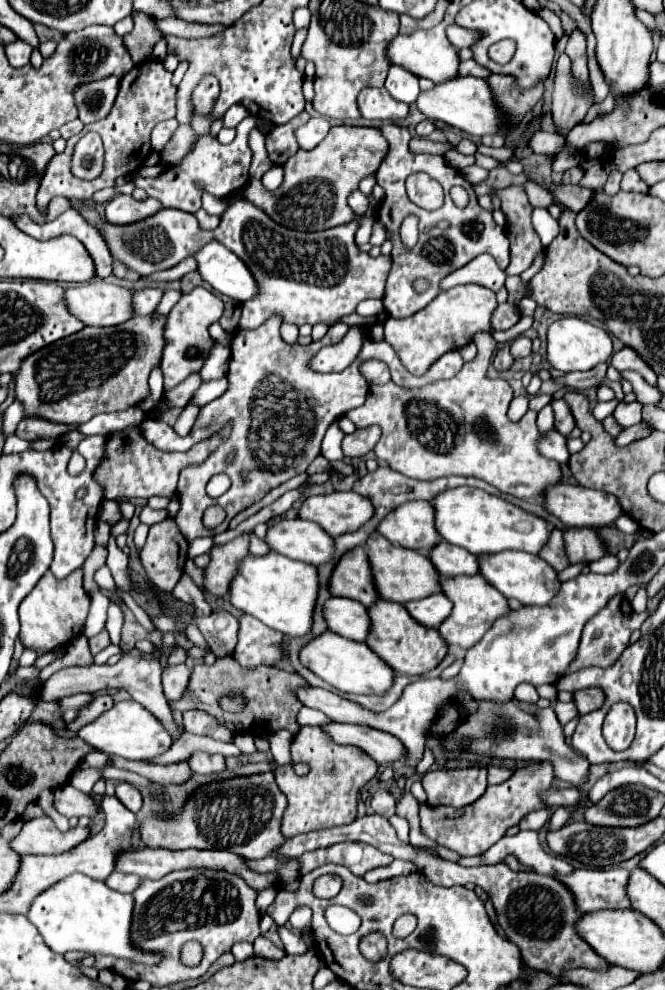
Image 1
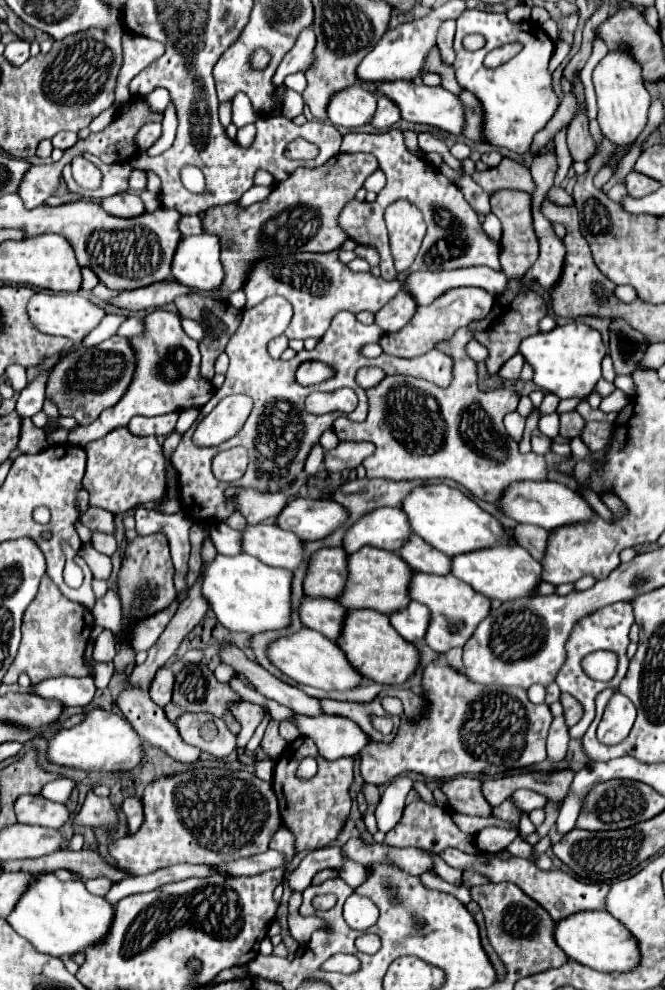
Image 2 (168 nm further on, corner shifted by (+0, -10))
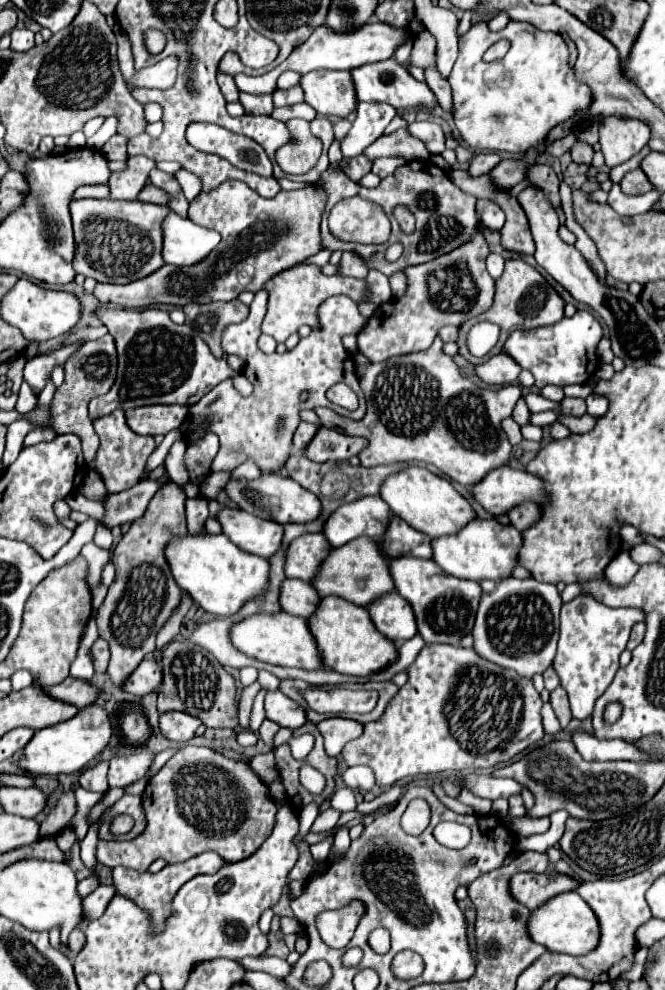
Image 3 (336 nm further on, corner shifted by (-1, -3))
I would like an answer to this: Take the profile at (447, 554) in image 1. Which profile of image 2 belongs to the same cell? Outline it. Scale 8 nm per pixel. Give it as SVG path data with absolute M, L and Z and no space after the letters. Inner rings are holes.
M412 534L406 544L398 550L400 558L412 566L412 570L416 572L426 572L426 574L438 574L438 576L446 576L450 574L450 556L442 554L440 550L432 548L430 544L426 544L420 536Z

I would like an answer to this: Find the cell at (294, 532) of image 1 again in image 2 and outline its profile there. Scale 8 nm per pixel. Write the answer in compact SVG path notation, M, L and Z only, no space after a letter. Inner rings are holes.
M256 524L242 530L242 552L258 558L268 566L286 570L298 568L302 562L302 542L296 534L280 530L276 524Z

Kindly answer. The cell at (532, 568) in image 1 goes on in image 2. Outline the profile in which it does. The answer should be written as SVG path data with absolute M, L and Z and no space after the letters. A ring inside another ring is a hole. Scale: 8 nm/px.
M508 542L508 544L502 544L502 546L496 544L496 546L490 546L490 548L472 550L472 552L454 556L450 572L458 580L472 586L476 592L480 592L488 598L498 598L500 602L506 602L506 600L512 600L512 598L536 594L536 586L540 584L542 566L520 544Z

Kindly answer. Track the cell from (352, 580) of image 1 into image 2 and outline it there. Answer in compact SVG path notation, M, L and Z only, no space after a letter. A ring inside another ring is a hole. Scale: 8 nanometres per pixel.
M338 546L316 550L304 576L304 592L336 600L346 582L346 558L348 554Z

